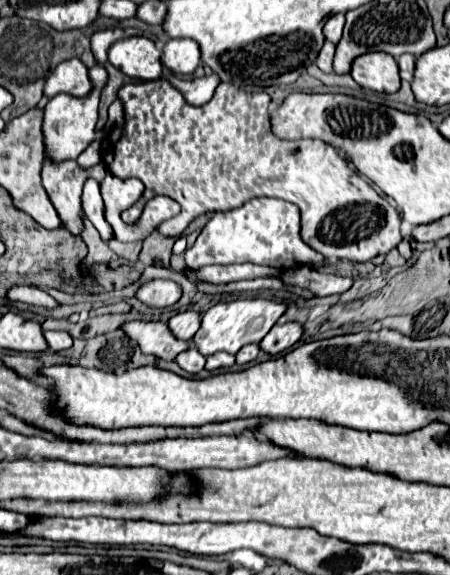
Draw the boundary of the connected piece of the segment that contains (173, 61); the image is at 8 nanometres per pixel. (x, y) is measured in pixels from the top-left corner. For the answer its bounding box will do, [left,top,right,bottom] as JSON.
[162,40,200,74]

